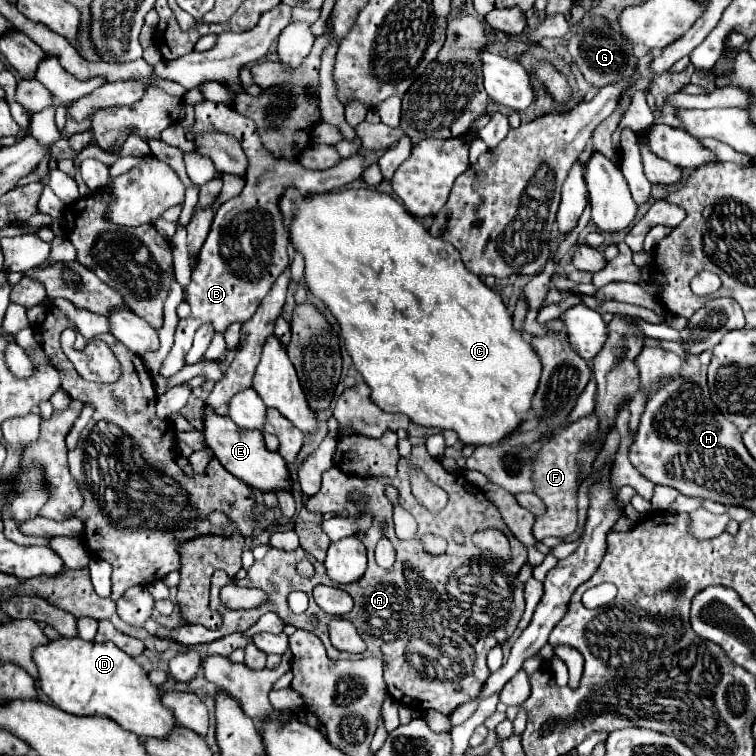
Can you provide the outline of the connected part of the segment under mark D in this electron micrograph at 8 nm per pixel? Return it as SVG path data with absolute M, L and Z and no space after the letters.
M57 639L33 651L33 661L39 667L41 691L51 703L73 715L103 715L113 719L123 729L141 739L165 739L175 729L173 713L161 705L163 689L153 685L147 671L133 661L115 643L93 643L75 639Z

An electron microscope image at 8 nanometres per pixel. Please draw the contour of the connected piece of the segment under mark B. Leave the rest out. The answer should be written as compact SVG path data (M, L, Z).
M211 101L195 105L195 125L189 131L191 133L217 131L235 137L249 159L249 169L245 177L247 185L241 191L241 195L225 201L215 213L207 241L203 243L197 257L197 265L193 267L191 283L185 287L185 301L191 307L191 315L187 319L181 319L177 325L175 345L159 369L161 377L171 377L183 367L183 359L191 349L191 341L199 325L211 323L215 331L225 333L225 329L231 323L249 321L255 309L259 307L261 299L269 293L279 273L289 267L289 257L287 257L289 237L279 209L279 201L285 189L295 187L303 197L341 189L347 183L361 177L365 163L365 157L353 155L349 159L341 159L331 169L311 171L305 169L301 163L291 163L285 159L279 161L271 157L267 149L263 149L263 143L251 119L235 113L227 105L217 105Z

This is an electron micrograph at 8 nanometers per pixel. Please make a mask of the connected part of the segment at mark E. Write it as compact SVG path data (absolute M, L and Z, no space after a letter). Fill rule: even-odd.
M207 409L205 411L205 441L213 449L219 463L231 475L241 479L245 485L259 491L273 491L273 493L291 491L291 477L287 471L287 463L279 453L265 449L263 433L239 429L229 417L221 417L217 413L211 413L211 409Z

